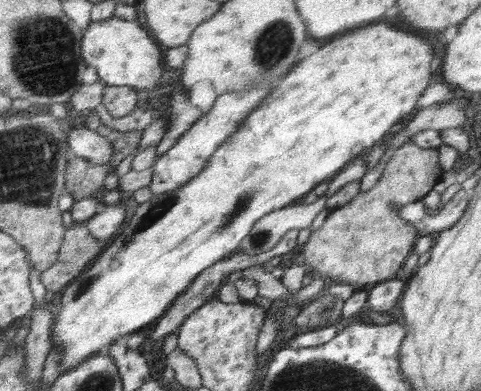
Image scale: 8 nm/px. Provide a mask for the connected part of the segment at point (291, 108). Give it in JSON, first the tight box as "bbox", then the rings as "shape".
{"bbox":[52,22,435,374],"shape":[[[381,22],[381,24],[371,23],[371,26],[363,26],[361,30],[353,30],[353,32],[345,34],[345,38],[337,38],[337,40],[325,44],[323,48],[295,64],[286,76],[277,82],[277,85],[270,92],[270,96],[263,102],[259,102],[254,112],[248,115],[246,122],[238,127],[237,133],[212,154],[206,168],[197,177],[184,184],[173,194],[168,192],[159,196],[154,195],[150,201],[140,204],[123,233],[112,239],[113,243],[108,247],[107,252],[102,254],[86,272],[80,274],[75,282],[71,282],[64,293],[57,296],[52,306],[53,313],[55,312],[55,315],[57,315],[57,321],[55,321],[55,327],[53,327],[53,350],[55,348],[61,350],[61,366],[63,366],[64,371],[62,374],[73,370],[73,368],[77,370],[79,364],[87,362],[89,358],[95,358],[95,354],[107,353],[107,349],[115,346],[119,340],[127,340],[133,334],[144,332],[147,324],[151,324],[151,322],[153,324],[157,320],[161,320],[163,315],[180,297],[181,290],[187,290],[205,268],[209,268],[218,260],[227,257],[227,252],[233,252],[239,246],[239,242],[250,233],[251,226],[257,220],[273,212],[273,210],[279,210],[287,204],[293,204],[293,200],[301,199],[309,190],[313,190],[315,186],[323,182],[325,178],[335,176],[341,170],[341,166],[345,166],[353,156],[361,154],[365,148],[369,148],[377,142],[381,143],[381,138],[387,134],[387,130],[415,108],[415,102],[417,102],[419,94],[431,84],[431,80],[433,80],[433,68],[431,68],[433,58],[435,58],[433,46],[425,38],[421,38],[419,34],[413,34],[409,30],[399,30],[395,26],[389,28],[389,24]]]}

